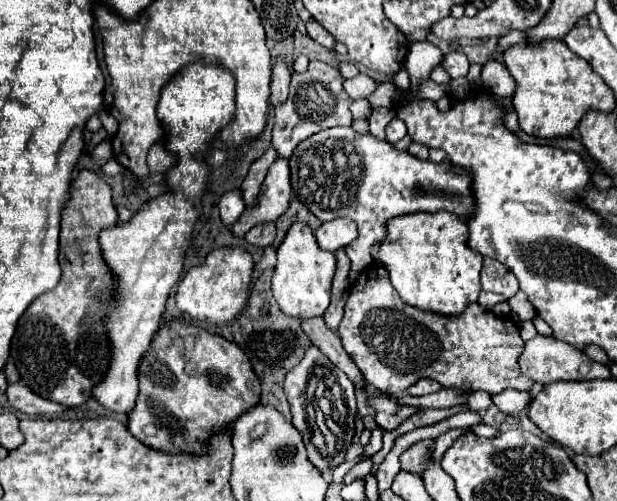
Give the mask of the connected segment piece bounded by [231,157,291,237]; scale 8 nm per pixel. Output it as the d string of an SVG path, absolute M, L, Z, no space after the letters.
M277 157L277 161L269 167L269 173L263 181L259 205L255 209L245 209L239 221L233 225L231 233L235 237L245 237L245 233L257 223L277 221L289 209L289 201L291 201L289 159Z

